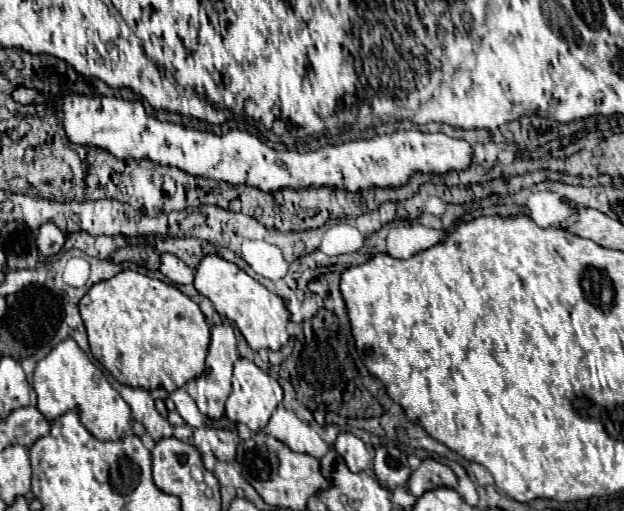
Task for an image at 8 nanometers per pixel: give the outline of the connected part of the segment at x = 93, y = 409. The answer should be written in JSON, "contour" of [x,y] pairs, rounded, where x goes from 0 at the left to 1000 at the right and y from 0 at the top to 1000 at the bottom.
{"contour":[[[115,661],[96,669],[71,705],[61,708],[51,755],[61,775],[61,802],[80,826],[112,802],[122,802],[128,806],[128,822],[138,841],[157,861],[192,861],[212,841],[208,795]]]}

